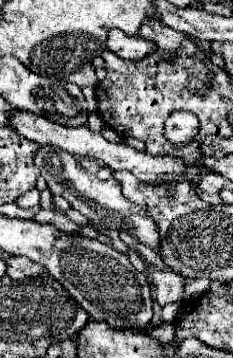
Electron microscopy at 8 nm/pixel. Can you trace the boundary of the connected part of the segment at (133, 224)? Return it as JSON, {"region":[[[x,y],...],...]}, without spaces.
{"region":[[[40,146],[34,162],[38,164],[38,170],[44,176],[48,190],[52,194],[66,198],[74,210],[78,210],[80,214],[90,218],[96,226],[110,228],[110,230],[126,230],[138,242],[150,246],[156,252],[160,250],[158,224],[154,220],[150,220],[148,212],[142,206],[132,204],[128,198],[124,198],[120,182],[114,176],[108,180],[100,180],[94,174],[86,172],[74,156],[70,156],[68,152],[62,152],[60,148],[50,148],[50,146]]]}

